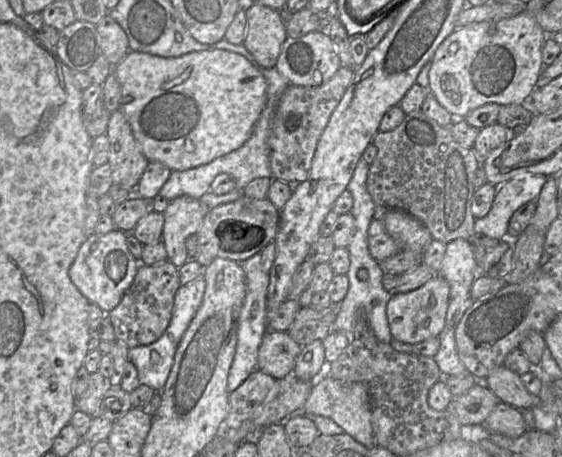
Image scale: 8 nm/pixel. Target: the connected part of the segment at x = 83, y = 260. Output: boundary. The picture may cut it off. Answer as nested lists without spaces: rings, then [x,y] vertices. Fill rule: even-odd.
[[[115,229],[105,235],[94,233],[87,237],[69,268],[69,277],[90,303],[98,305],[108,315],[132,285],[139,266],[140,262],[129,252],[127,233]]]

